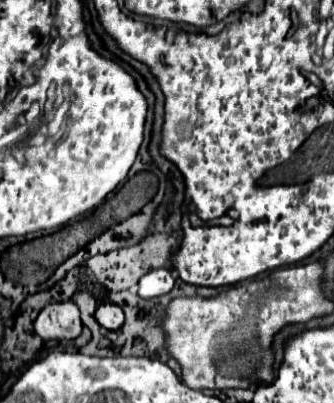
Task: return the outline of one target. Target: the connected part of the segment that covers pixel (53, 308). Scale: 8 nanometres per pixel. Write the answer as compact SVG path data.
M72 300L50 302L40 310L38 318L34 320L34 328L44 340L74 340L82 332L80 312Z

